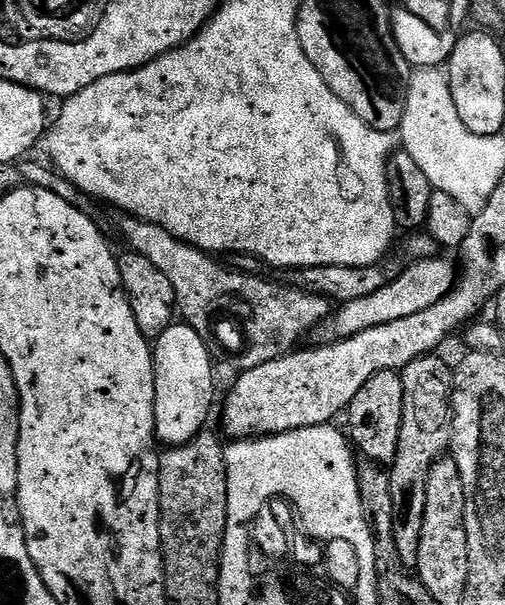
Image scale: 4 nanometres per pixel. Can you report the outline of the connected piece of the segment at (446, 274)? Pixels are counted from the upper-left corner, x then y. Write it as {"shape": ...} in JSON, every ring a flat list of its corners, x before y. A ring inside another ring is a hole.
{"shape":[[444,255,406,264,401,274,387,287,379,287,375,295,363,295,363,299,344,302,340,306,341,310,338,313,336,310,327,322,328,336,344,339,359,335,359,331,367,331,367,327,391,323,391,319,407,319,407,315,419,315,419,311,427,311,427,307,433,307,439,303,439,299,447,296,456,287,458,276,458,262]]}

